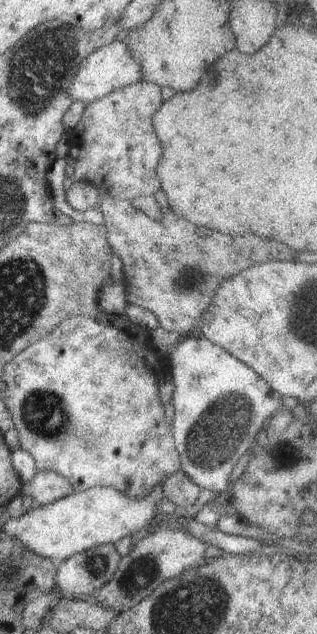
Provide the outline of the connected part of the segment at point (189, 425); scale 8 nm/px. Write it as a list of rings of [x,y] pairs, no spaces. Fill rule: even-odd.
[[[182,337],[165,365],[175,384],[172,432],[182,471],[201,490],[224,491],[237,462],[252,450],[257,434],[279,412],[281,396],[249,366],[204,337]]]

